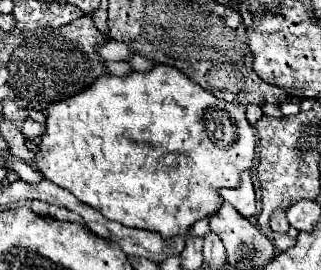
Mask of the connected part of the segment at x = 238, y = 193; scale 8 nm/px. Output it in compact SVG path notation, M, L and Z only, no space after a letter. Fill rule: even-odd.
M242 172L238 188L222 188L220 196L230 202L244 218L254 216L256 212L256 198L254 198L254 186L248 172Z

